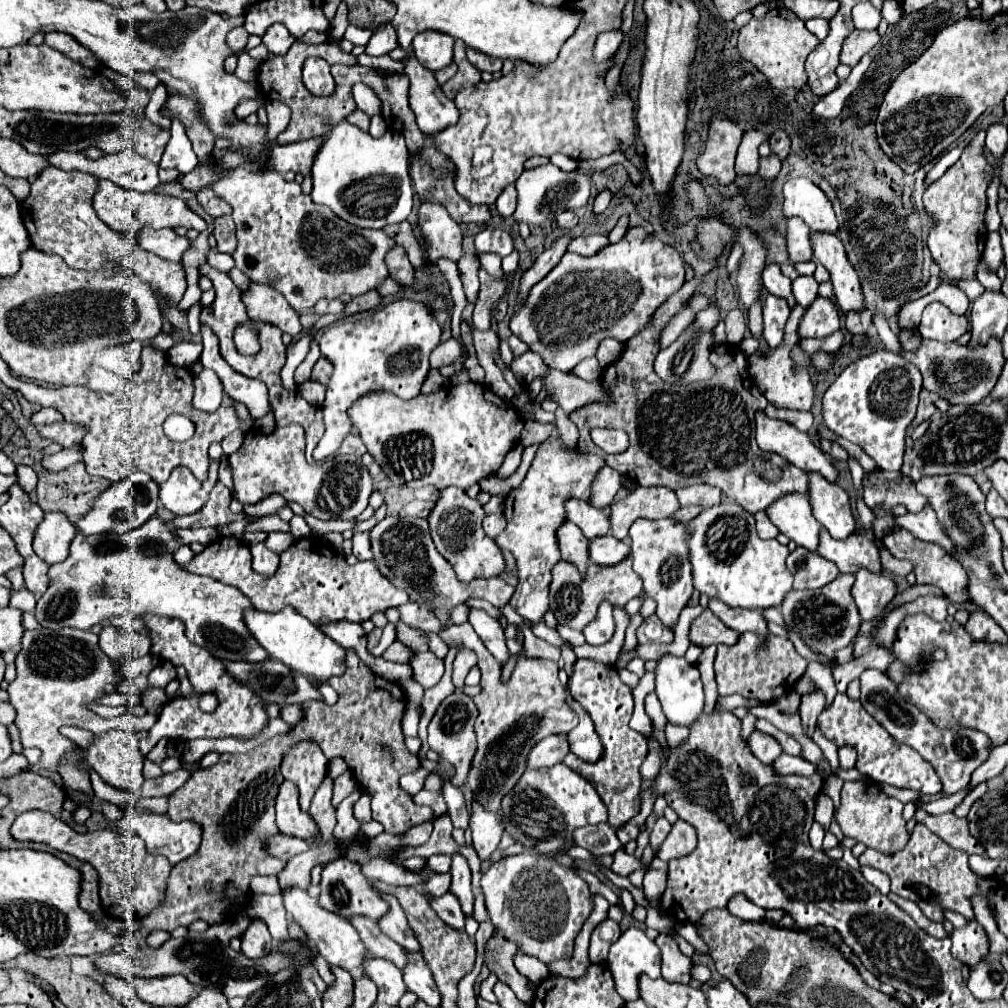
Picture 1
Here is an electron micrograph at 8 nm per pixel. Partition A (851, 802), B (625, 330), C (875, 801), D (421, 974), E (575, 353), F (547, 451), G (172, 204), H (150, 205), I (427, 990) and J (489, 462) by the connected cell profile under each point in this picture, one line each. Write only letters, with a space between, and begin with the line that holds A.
A C
B E
D I
F
G H
J

